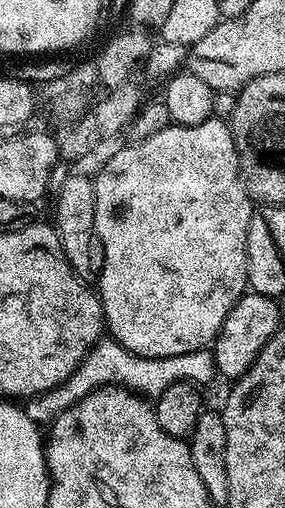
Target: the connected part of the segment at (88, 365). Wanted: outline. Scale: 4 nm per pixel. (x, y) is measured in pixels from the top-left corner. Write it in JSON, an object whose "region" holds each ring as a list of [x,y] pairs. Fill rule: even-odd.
{"region":[[[104,338],[88,351],[88,357],[76,367],[70,378],[66,378],[66,382],[54,386],[48,392],[31,397],[27,401],[26,410],[30,414],[30,418],[34,418],[37,424],[48,426],[58,418],[58,414],[70,410],[75,404],[82,402],[82,398],[86,398],[99,388],[113,386],[127,388],[129,392],[135,392],[145,398],[155,398],[160,396],[171,384],[195,382],[200,385],[206,383],[211,376],[215,377],[216,375],[216,363],[211,351],[208,350],[171,356],[170,358],[146,358],[126,350],[126,346],[122,346],[116,340]]]}

